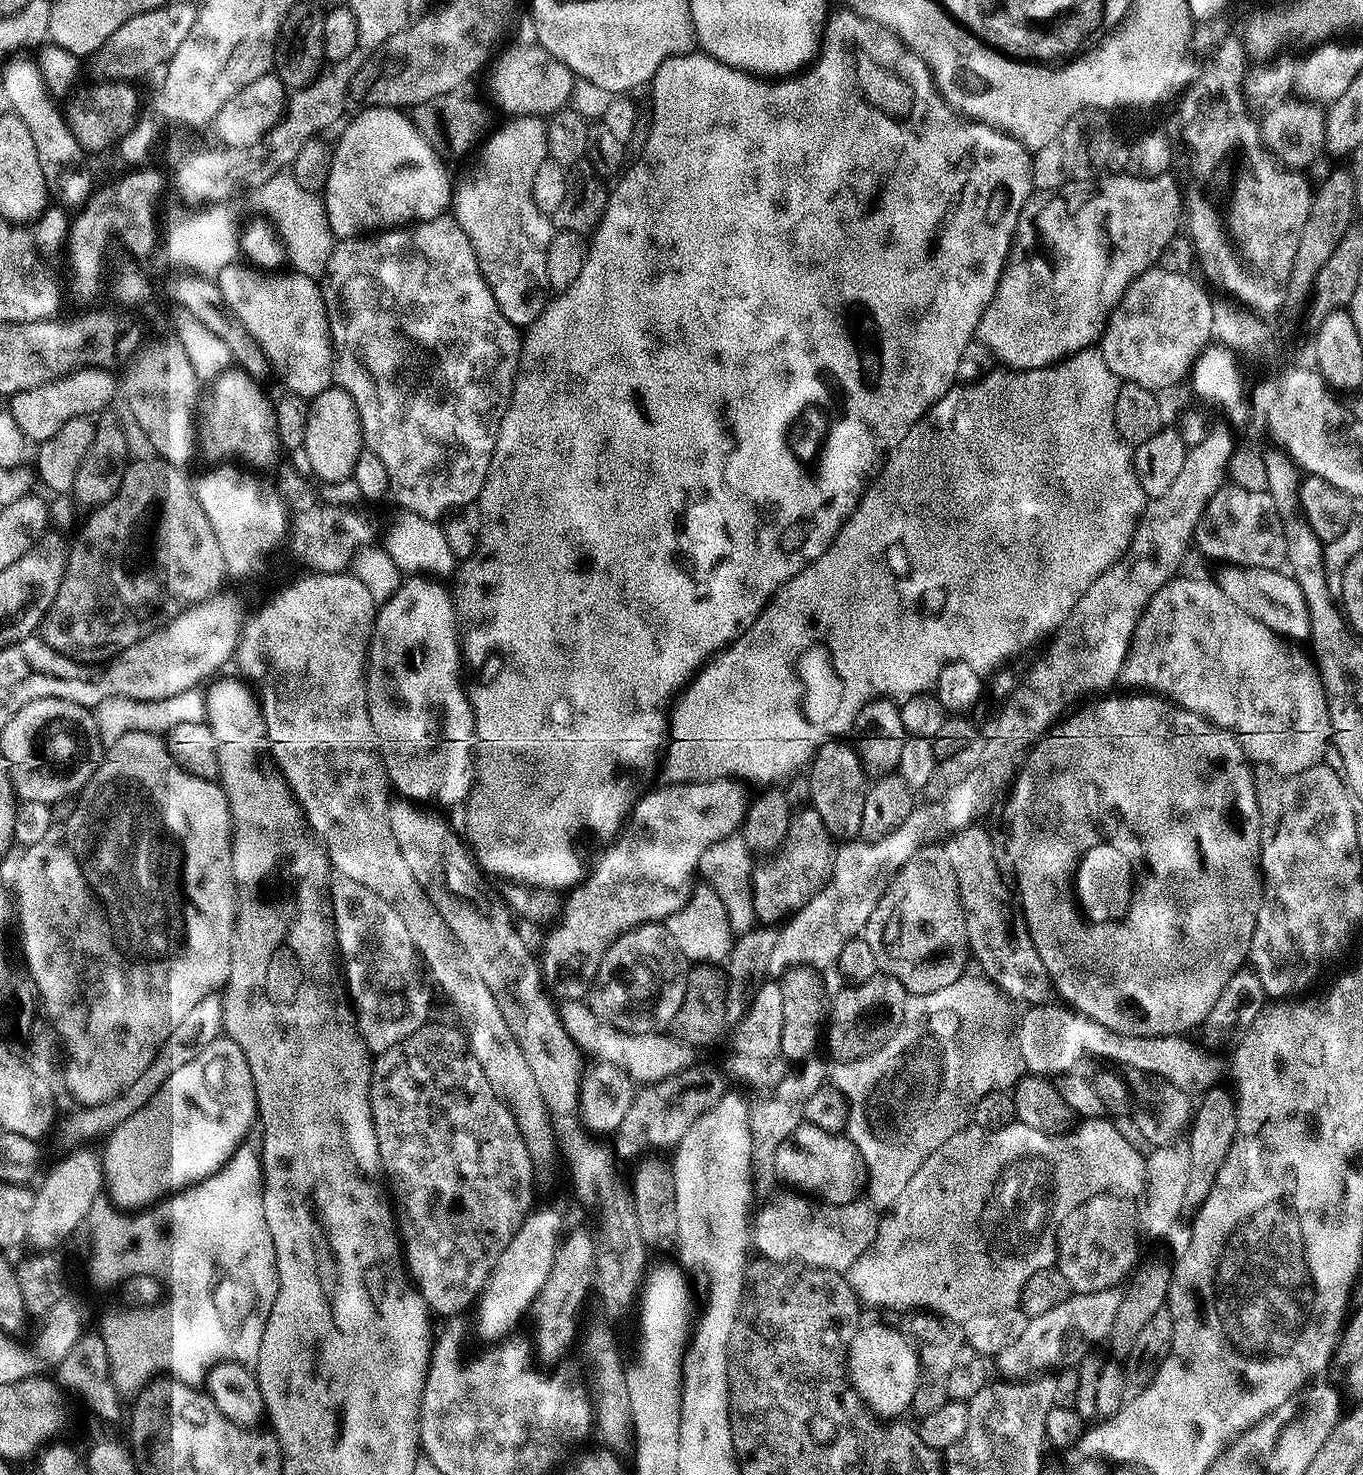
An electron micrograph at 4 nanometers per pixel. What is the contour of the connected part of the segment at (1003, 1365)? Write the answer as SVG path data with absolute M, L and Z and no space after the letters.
M1117 1287L1106 1291L1073 1293L1061 1305L1031 1317L1026 1330L1022 1330L1022 1336L1003 1348L994 1362L1004 1378L1032 1378L1028 1376L1043 1369L1054 1370L1079 1363L1095 1339L1104 1340L1111 1335L1121 1298L1122 1292Z

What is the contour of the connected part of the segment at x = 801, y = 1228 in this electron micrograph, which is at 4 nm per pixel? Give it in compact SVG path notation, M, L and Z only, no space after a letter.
M792 1190L784 1191L788 1192L773 1195L757 1216L755 1213L750 1228L751 1243L763 1259L793 1260L844 1274L874 1242L880 1216L863 1199L850 1204L825 1204Z

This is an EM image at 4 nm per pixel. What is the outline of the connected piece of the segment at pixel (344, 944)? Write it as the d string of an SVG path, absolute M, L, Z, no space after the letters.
M337 875L331 881L330 895L332 917L336 923L336 942L339 955L342 957L342 972L346 977L346 987L351 1003L354 1005L356 1024L360 1028L369 1052L391 1053L393 1049L404 1043L406 1037L414 1034L414 1030L418 1030L430 1020L428 996L420 985L419 974L416 973L416 962L412 958L413 947L406 939L404 924L393 912L391 905L366 886L362 886L362 882L354 882L354 878Z

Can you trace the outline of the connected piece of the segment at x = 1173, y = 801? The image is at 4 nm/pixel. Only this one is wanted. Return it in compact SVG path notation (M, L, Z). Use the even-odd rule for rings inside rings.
M1155 694L1124 695L1128 696L1109 695L1107 698L1100 698L1095 702L1087 703L1084 706L1086 708L1081 707L1079 710L1073 711L1055 731L1037 740L1031 749L1030 755L1023 761L1022 767L1019 769L1018 775L1014 780L1014 787L1016 786L1016 789L1014 787L1011 789L1006 803L1008 802L1008 812L1012 815L1013 826L1016 828L1032 828L1032 836L1025 838L1024 852L1018 853L1016 861L1012 864L1013 870L1016 871L1016 882L1014 881L1014 884L1018 889L1020 907L1024 909L1024 917L1034 938L1034 946L1038 950L1038 954L1042 958L1049 976L1054 981L1055 991L1059 995L1061 992L1065 996L1063 999L1079 1015L1088 1016L1089 1019L1096 1020L1102 1026L1113 1028L1121 1036L1178 1036L1188 1034L1191 1028L1199 1029L1203 1025L1207 1015L1210 1014L1210 1010L1213 1009L1215 1002L1217 1002L1218 996L1222 994L1222 990L1230 982L1230 978L1240 968L1245 967L1252 950L1254 926L1256 925L1258 910L1262 903L1262 873L1260 870L1262 841L1260 839L1258 802L1254 798L1254 782L1252 781L1253 765L1250 763L1248 757L1242 754L1239 739L1236 739L1231 732L1226 732L1213 726L1209 720L1203 720L1198 714L1187 712L1186 709L1173 704L1171 700L1161 698Z

